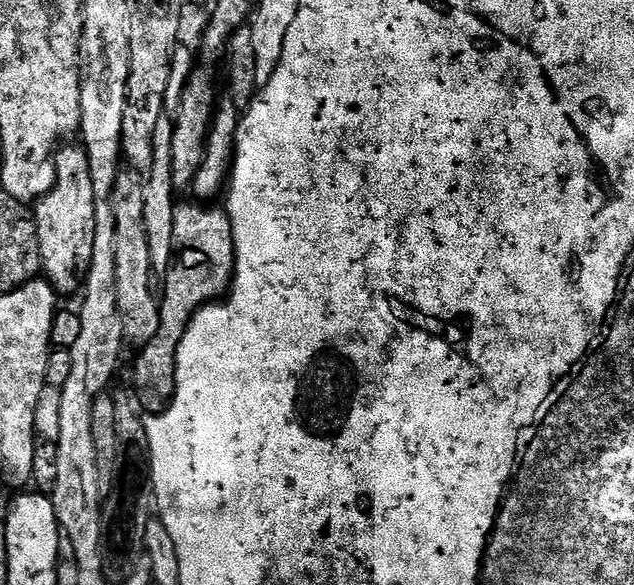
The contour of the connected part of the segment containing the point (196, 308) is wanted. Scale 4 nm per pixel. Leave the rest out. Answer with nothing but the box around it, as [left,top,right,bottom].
[135,201,236,415]

